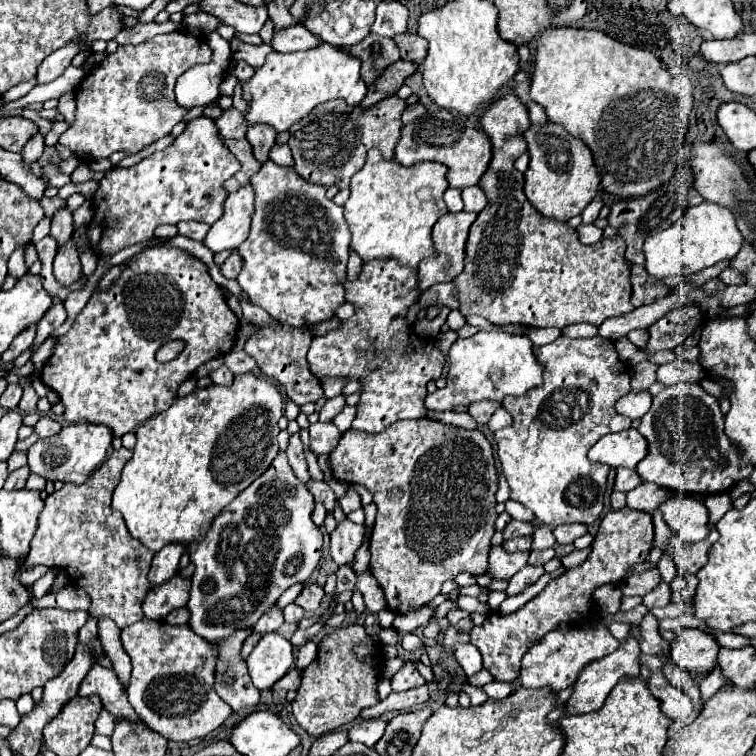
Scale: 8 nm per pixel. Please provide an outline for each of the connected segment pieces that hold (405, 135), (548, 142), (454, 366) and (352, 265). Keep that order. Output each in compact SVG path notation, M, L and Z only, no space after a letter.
M446 110L430 112L430 116L422 116L402 128L402 138L396 144L396 156L394 160L402 166L414 166L418 162L440 162L448 166L448 182L450 188L468 188L478 184L480 176L486 172L490 164L492 152L490 152L490 140L482 130L462 126L462 120L458 120L454 114Z
M548 122L546 126L530 126L524 132L530 152L530 166L526 170L524 194L532 206L550 220L568 222L570 218L582 214L582 210L596 198L600 176L592 162L590 148L568 134L560 124Z
M498 330L478 332L472 338L458 338L450 348L448 358L448 384L426 396L428 410L452 410L480 400L502 402L504 396L526 394L542 382L542 366L538 366L534 344L526 336L514 336Z
M350 250L350 260L348 260L348 280L352 282L354 278L358 278L358 274L362 272L362 260L356 258L356 252Z

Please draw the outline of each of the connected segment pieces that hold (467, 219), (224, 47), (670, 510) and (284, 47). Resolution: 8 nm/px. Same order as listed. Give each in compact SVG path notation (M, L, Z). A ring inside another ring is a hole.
M448 212L440 218L440 222L434 226L432 230L432 240L434 240L434 256L430 256L428 260L420 262L418 266L418 290L424 292L428 290L430 286L434 284L440 284L440 282L452 282L462 270L464 270L464 252L466 252L466 238L468 238L468 232L470 232L470 226L474 224L476 220L476 214L474 212Z
M214 30L208 36L208 44L214 52L212 62L186 70L176 82L176 100L184 108L204 106L212 102L218 96L220 82L226 78L226 66L232 58L230 42Z
M670 498L662 502L660 512L672 532L680 534L686 542L698 542L708 536L708 510L694 498ZM686 500L686 502L682 502Z
M292 26L280 32L274 32L272 48L276 52L294 52L294 50L312 50L322 46L322 38L314 36L310 30L304 26Z

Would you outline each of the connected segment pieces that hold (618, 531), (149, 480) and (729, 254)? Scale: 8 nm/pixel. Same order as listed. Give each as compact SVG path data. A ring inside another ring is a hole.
M630 508L608 512L598 528L598 534L592 544L592 552L584 564L570 568L562 576L550 580L548 586L518 612L510 616L492 612L490 616L486 616L482 626L472 628L470 642L480 650L484 668L492 672L494 678L500 682L518 680L520 660L524 652L530 646L534 646L544 634L556 630L560 622L568 622L568 624L584 622L590 616L588 600L592 600L594 588L608 582L614 582L614 584L620 582L628 574L632 564L644 562L648 558L652 540L654 540L652 514L642 510L630 510Z
M240 374L232 386L212 384L208 388L196 388L184 398L176 398L166 412L138 426L134 456L124 466L120 484L112 496L112 508L122 512L130 536L152 552L162 550L166 544L188 546L200 542L214 518L272 464L278 454L276 436L280 432L280 416L280 390L264 378Z
M704 200L702 204L688 208L674 226L650 236L644 242L644 256L646 256L644 268L654 278L694 274L708 266L714 266L716 262L732 260L740 248L742 248L742 234L736 228L732 212L726 210L724 206Z

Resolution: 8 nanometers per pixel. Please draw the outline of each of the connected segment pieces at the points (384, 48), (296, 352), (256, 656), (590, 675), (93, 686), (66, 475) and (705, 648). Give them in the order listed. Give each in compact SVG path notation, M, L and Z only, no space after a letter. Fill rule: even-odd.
M366 36L362 42L354 46L344 46L344 52L350 56L358 58L362 62L362 80L366 86L370 86L376 78L382 76L382 72L400 60L400 50L392 38L382 38L382 36Z
M274 322L270 326L260 326L260 332L256 332L250 340L246 340L244 352L248 352L256 360L264 376L278 380L286 390L288 398L298 406L302 406L306 402L316 402L324 394L320 380L314 378L314 374L310 374L310 368L306 362L306 350L310 348L312 338L314 336L308 328L294 328L294 326Z
M272 632L260 638L248 656L248 672L258 690L268 690L294 664L292 644L288 638Z
M626 638L612 654L608 654L606 658L598 658L598 662L590 662L590 666L584 666L582 674L578 676L578 680L574 684L574 694L566 702L566 714L586 714L586 712L598 710L606 702L610 690L618 684L618 680L622 676L626 676L626 674L638 676L640 674L638 654L640 654L640 644L634 638Z
M94 664L90 668L90 672L80 684L78 696L84 698L84 696L94 696L94 694L100 696L104 708L114 716L114 720L130 718L130 722L142 722L138 714L134 714L134 708L130 706L126 698L126 688L118 680L112 668L104 668L100 664Z
M78 422L64 426L58 434L50 438L40 438L36 444L28 450L28 466L34 474L46 478L46 480L62 480L72 484L84 484L94 470L110 458L114 452L112 448L112 430L102 424L90 424L90 422Z
M684 628L672 640L672 658L678 666L690 672L692 678L704 678L716 664L718 656L716 638L702 628Z

